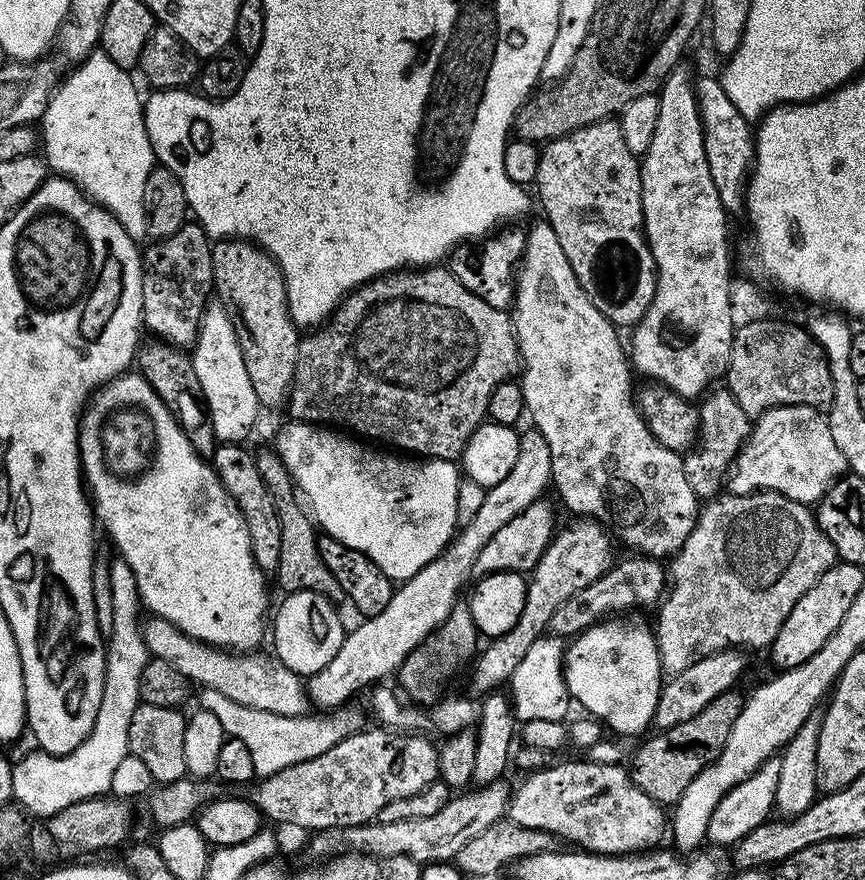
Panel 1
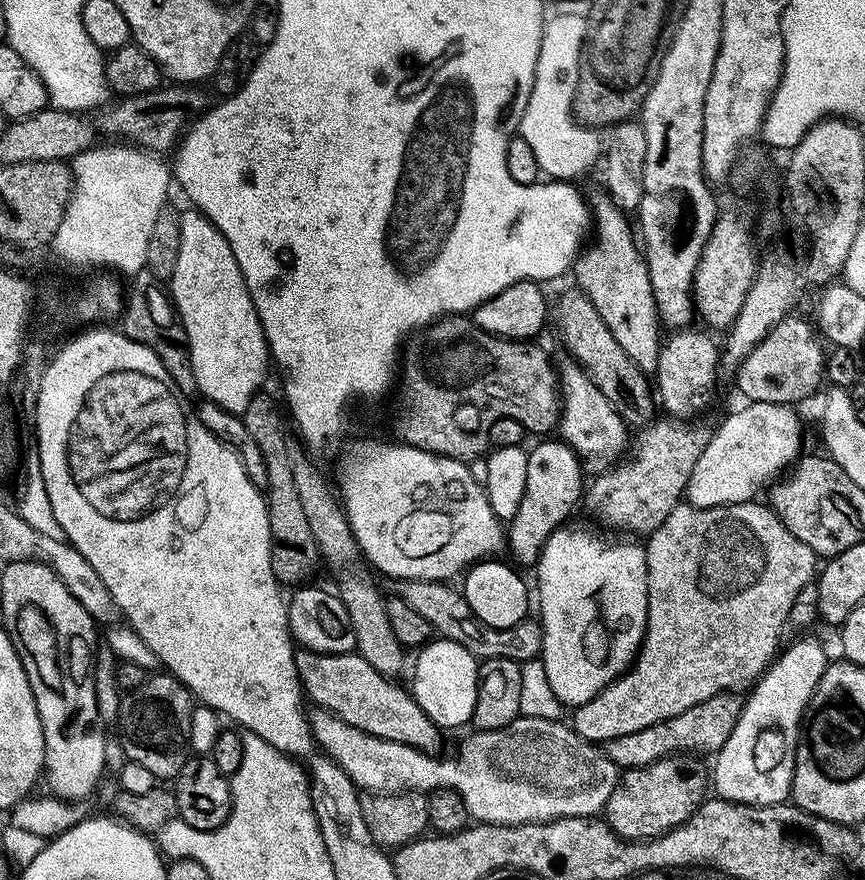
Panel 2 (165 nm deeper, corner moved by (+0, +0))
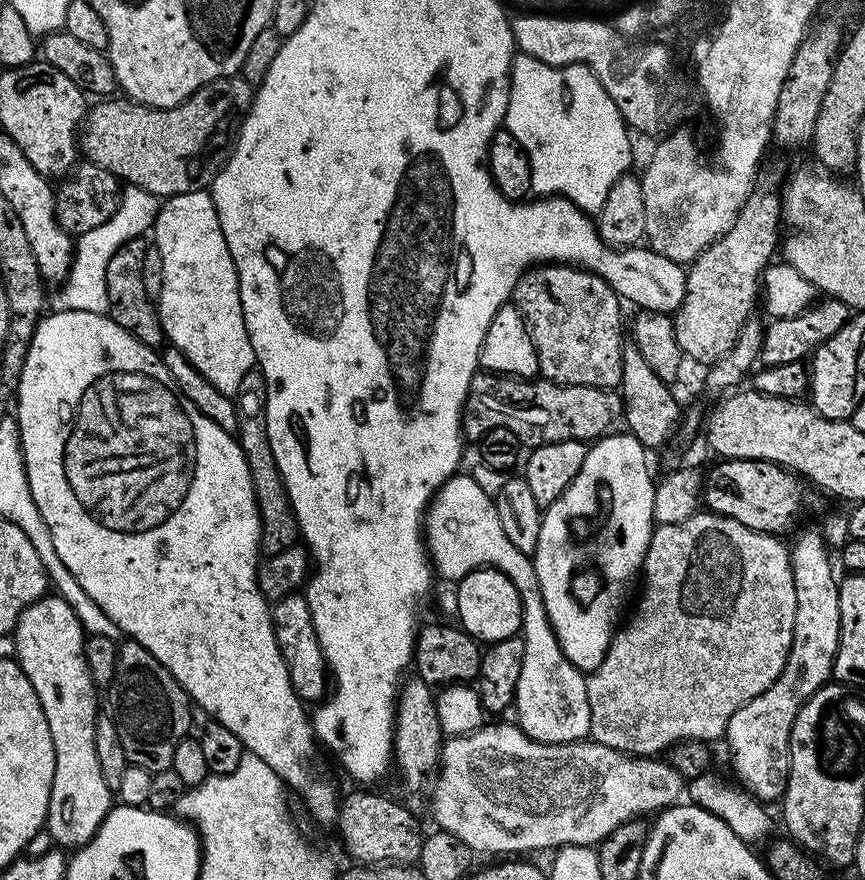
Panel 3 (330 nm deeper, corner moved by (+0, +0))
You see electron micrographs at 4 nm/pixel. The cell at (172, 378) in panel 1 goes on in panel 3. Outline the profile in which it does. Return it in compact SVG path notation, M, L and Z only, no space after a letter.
M137 238L126 242L116 251L114 258L106 265L106 294L108 295L107 315L112 317L112 321L122 330L126 330L135 338L141 340L146 346L163 345L166 337L164 327L160 321L160 313L153 300L147 297L144 278L144 259L147 249L150 247L149 241L144 238Z

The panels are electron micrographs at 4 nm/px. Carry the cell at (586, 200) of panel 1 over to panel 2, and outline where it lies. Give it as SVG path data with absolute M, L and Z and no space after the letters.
M601 194L591 197L590 212L594 217L596 241L593 244L591 241L576 258L575 287L586 298L590 298L590 302L594 302L594 310L602 314L602 322L606 322L610 334L614 334L618 346L626 350L626 358L630 358L630 362L634 362L638 370L646 374L655 373L662 343L662 321L656 308L656 300L652 296L648 261L644 259L633 225L631 228L624 217L627 216L625 209L618 207L611 196Z

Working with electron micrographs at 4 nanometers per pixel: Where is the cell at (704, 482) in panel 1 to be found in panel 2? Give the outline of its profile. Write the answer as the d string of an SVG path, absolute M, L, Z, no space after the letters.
M685 326L671 333L672 337L665 339L660 345L658 354L658 366L654 373L654 388L658 393L659 403L665 408L669 417L677 420L691 421L712 400L712 391L716 388L716 371L722 368L722 352L710 337L709 333L695 332L695 327Z

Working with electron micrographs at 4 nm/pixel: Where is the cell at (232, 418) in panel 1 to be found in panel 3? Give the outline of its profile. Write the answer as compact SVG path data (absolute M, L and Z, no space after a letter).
M211 191L167 197L156 213L155 232L154 247L161 252L162 258L162 290L158 311L167 343L186 354L188 361L205 378L214 382L214 386L218 386L222 394L235 397L238 386L242 386L242 378L253 371L256 355L244 325L236 263L226 246Z

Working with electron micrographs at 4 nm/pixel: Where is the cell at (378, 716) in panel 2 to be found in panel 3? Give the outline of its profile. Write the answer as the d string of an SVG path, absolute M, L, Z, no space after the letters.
M293 594L283 597L275 601L271 609L274 638L278 642L278 650L282 650L282 658L288 667L294 690L306 704L321 701L330 688L330 673L316 637L307 595Z

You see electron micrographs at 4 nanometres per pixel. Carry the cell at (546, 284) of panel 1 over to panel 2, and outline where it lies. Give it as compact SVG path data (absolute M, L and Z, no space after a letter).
M575 362L567 363L559 365L558 368L558 383L562 401L558 425L559 439L571 446L589 469L591 469L590 467L596 468L592 470L607 469L610 462L619 461L625 455L630 444L629 425L625 424L624 419L614 410L614 406L606 398L606 394L602 394L602 390L598 390L598 386L594 386L594 382L586 375L584 369Z

